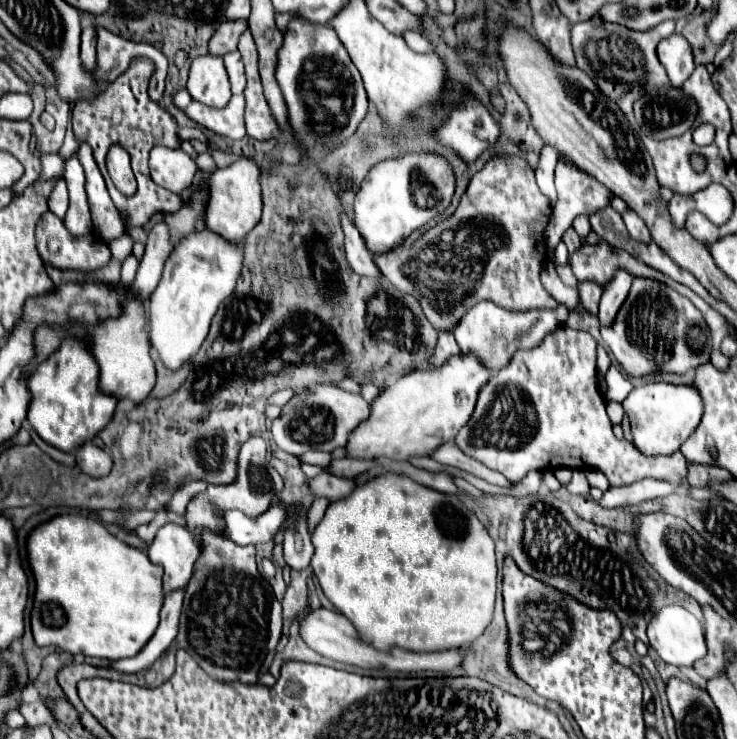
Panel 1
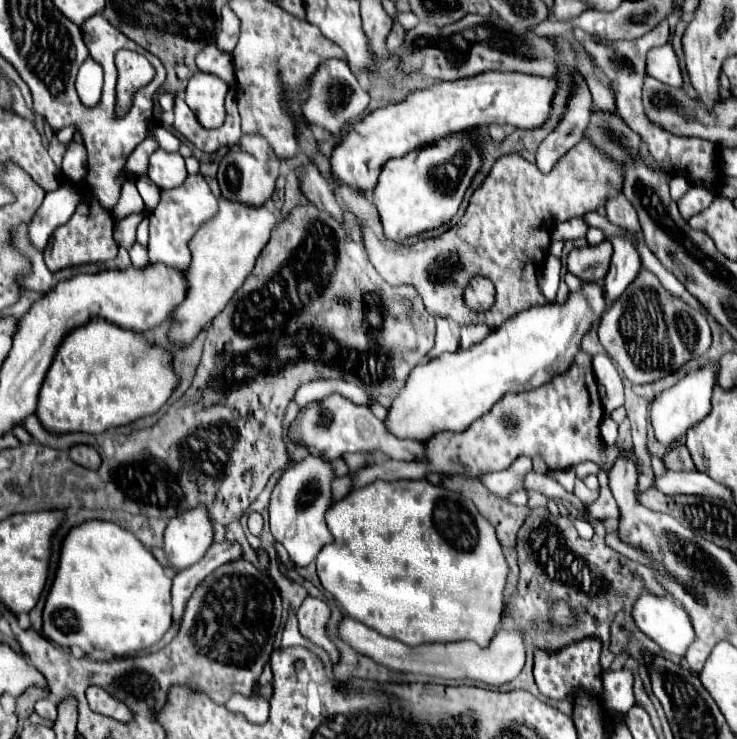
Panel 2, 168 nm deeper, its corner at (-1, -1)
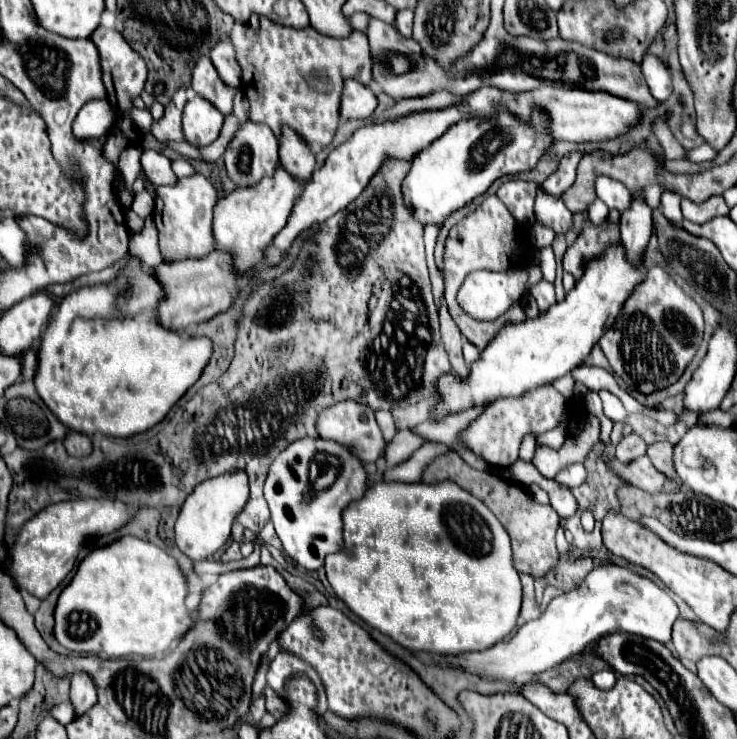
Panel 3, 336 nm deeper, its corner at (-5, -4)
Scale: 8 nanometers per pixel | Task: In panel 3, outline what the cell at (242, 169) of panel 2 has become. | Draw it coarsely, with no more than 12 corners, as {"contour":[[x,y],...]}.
{"contour":[[244,122],[224,152],[230,180],[256,186],[276,172],[278,140]]}

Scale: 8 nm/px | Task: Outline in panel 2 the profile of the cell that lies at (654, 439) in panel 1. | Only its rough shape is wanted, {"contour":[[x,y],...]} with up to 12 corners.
{"contour":[[704,363],[656,395],[652,419],[664,447],[710,413],[718,365]]}

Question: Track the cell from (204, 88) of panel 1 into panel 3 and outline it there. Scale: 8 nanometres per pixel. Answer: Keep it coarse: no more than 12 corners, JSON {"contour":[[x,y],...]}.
{"contour":[[206,98],[184,108],[184,134],[194,146],[212,144],[224,116]]}

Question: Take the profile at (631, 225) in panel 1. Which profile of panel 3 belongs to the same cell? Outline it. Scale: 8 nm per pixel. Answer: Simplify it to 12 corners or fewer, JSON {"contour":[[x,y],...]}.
{"contour":[[598,176],[596,194],[612,210],[624,212],[634,200],[622,182]]}

